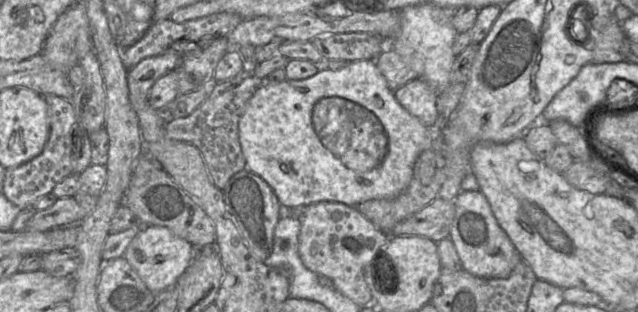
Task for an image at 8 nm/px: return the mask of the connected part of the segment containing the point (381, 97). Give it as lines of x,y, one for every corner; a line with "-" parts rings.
374,60
354,61
339,70
321,69
307,79
285,79
278,83
264,82
246,104
238,122
238,135
246,168
267,182
284,210
298,210
318,202
338,202
348,206
358,206
372,199
394,198
408,187
419,155
433,145
432,128
425,126
400,105
395,92
389,89

